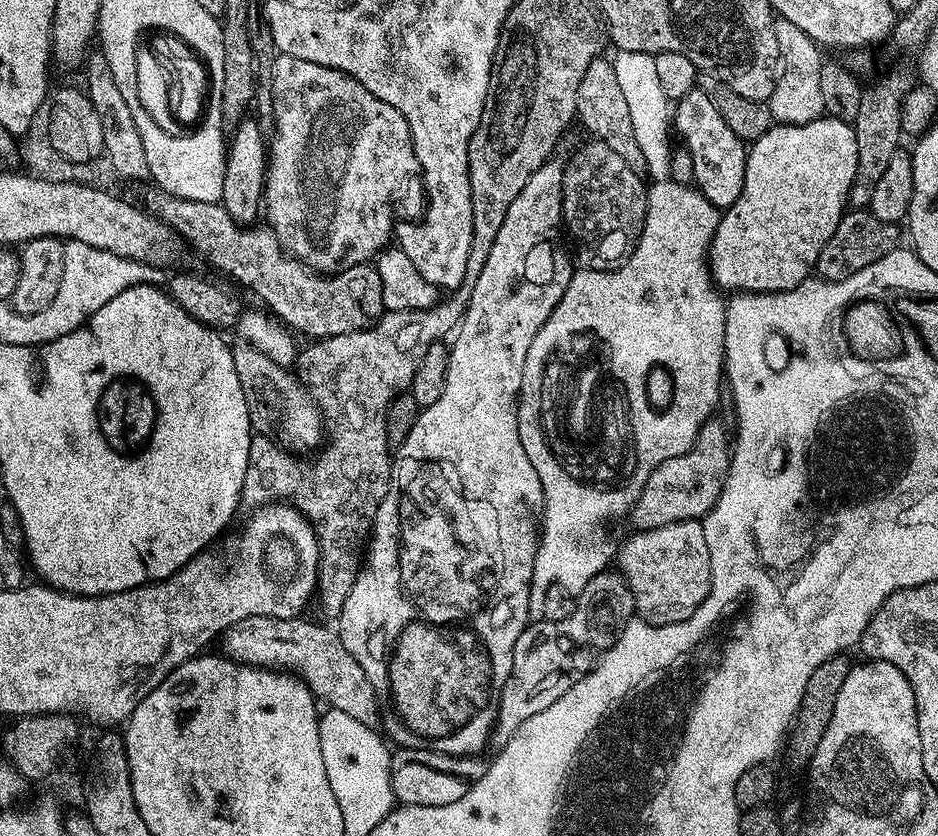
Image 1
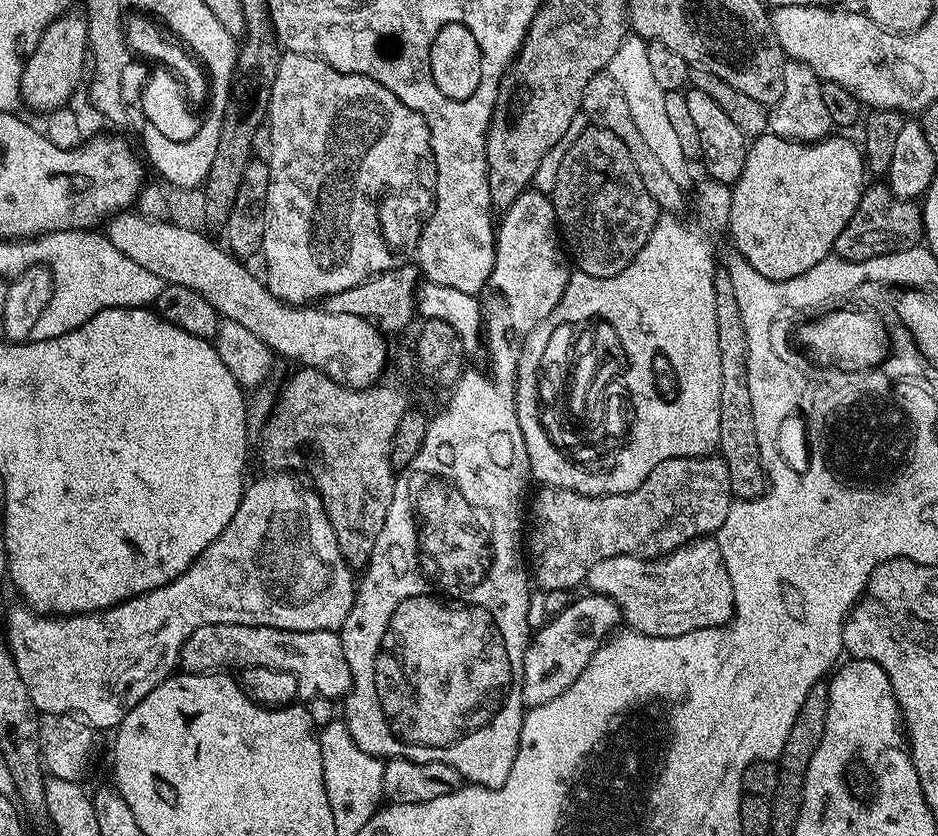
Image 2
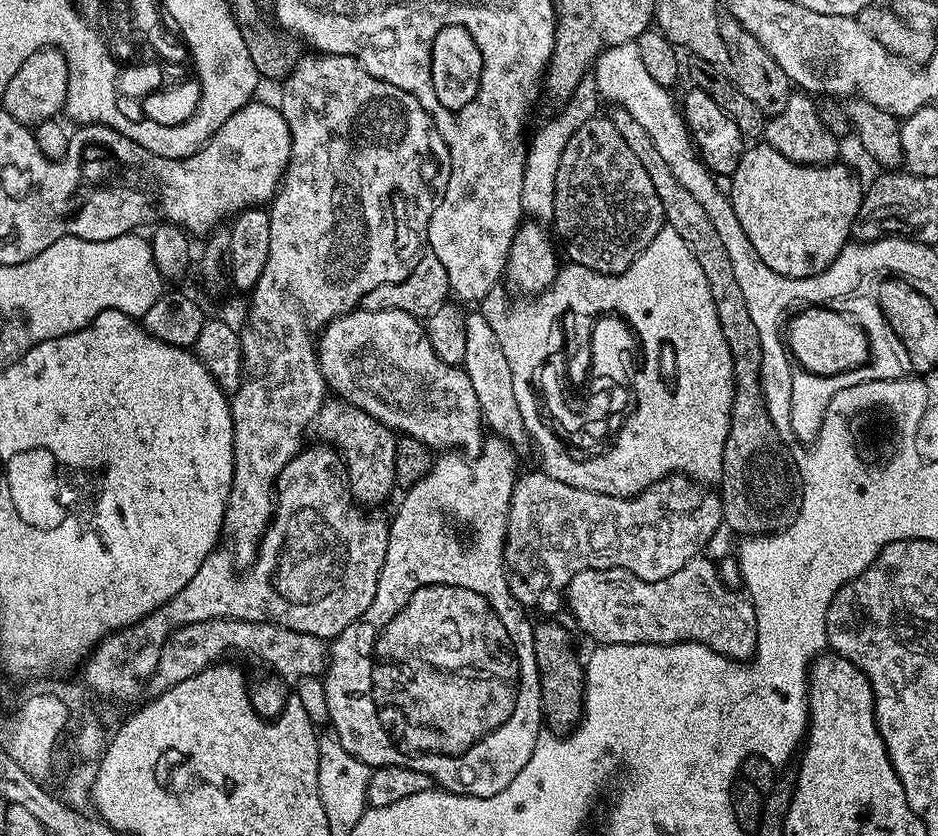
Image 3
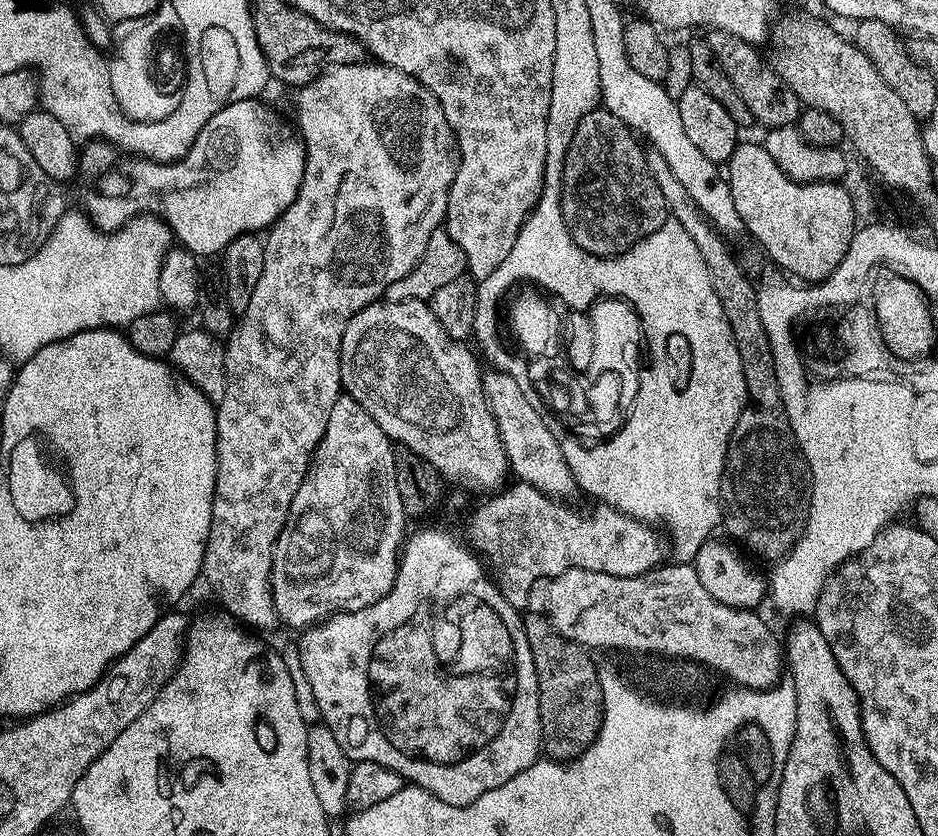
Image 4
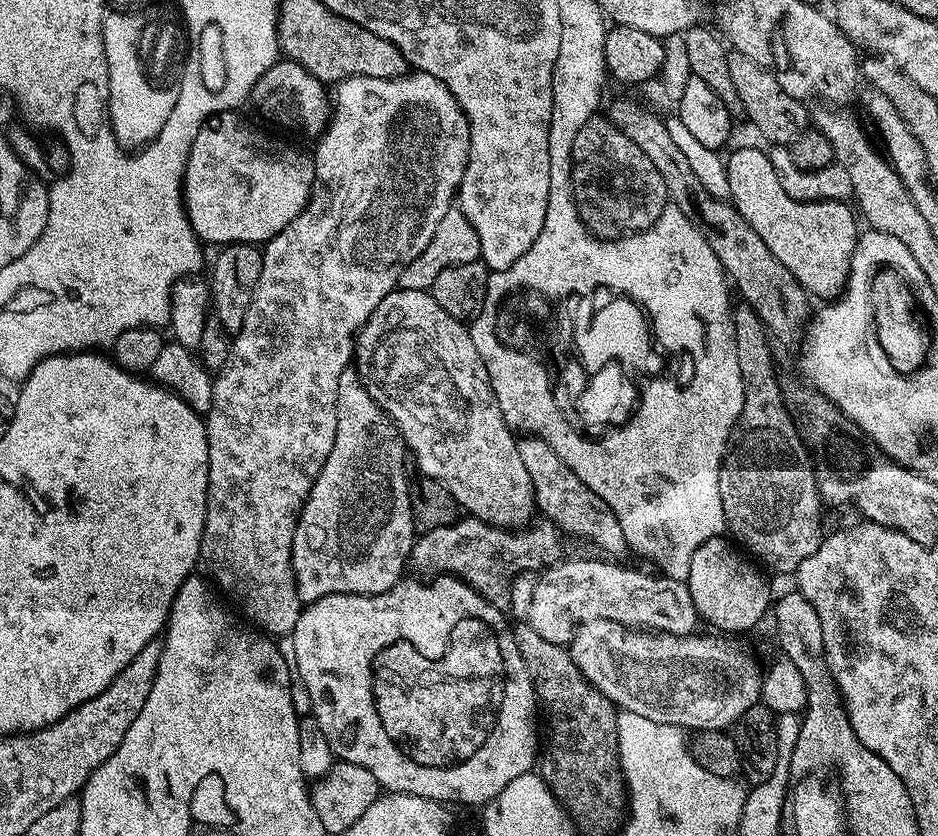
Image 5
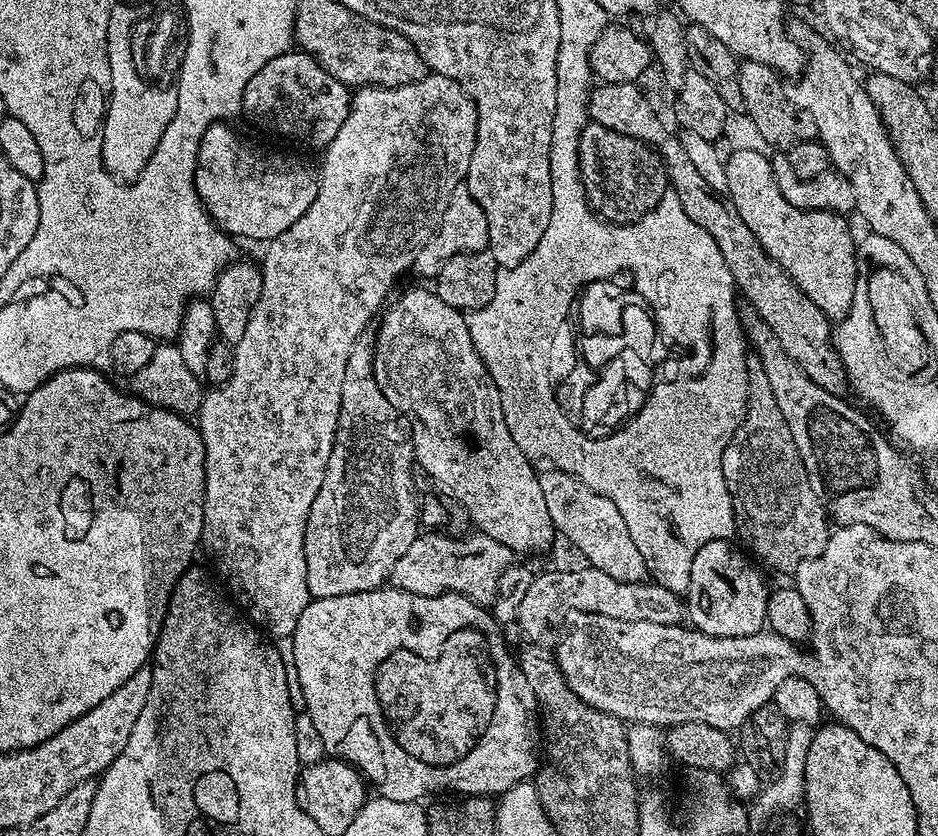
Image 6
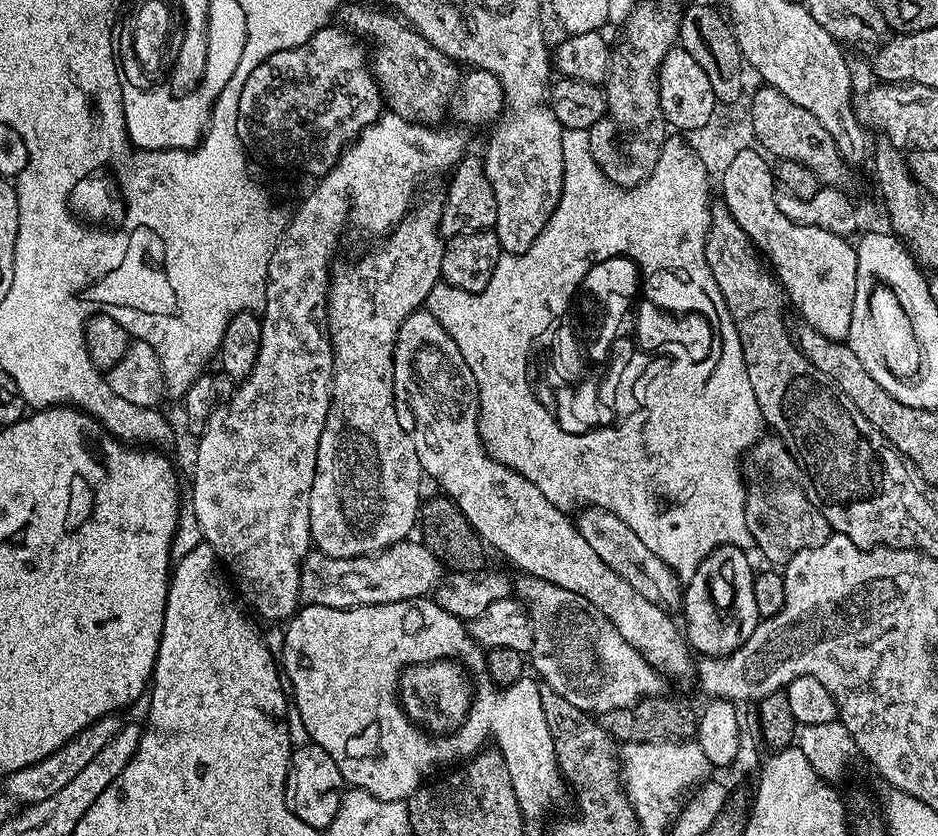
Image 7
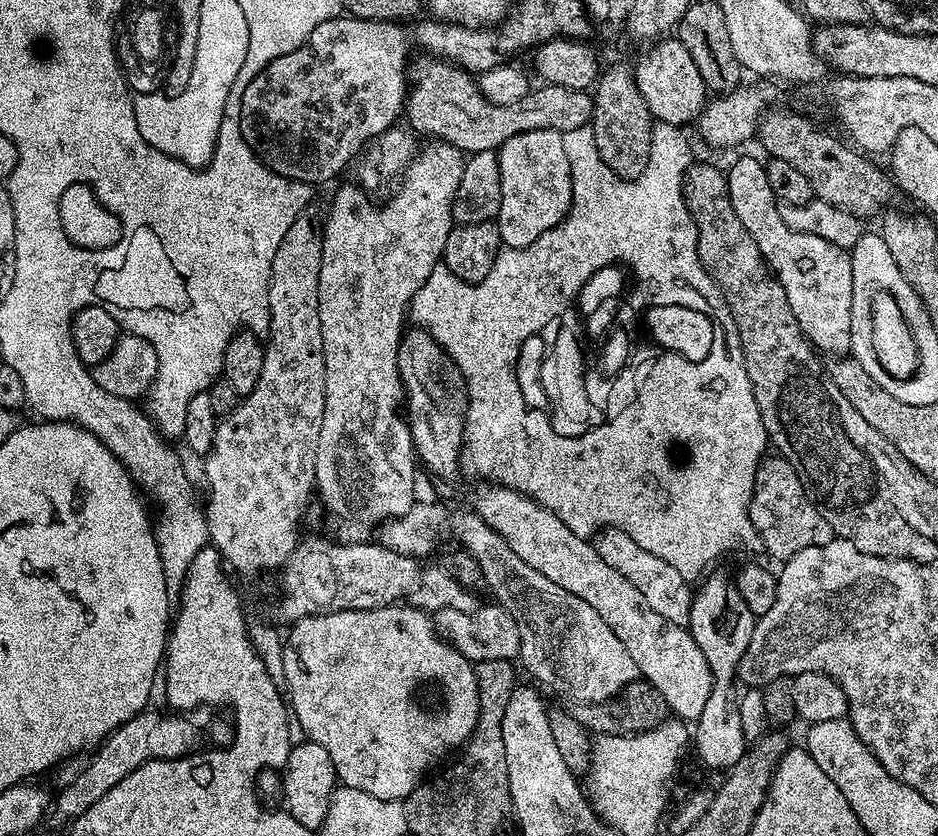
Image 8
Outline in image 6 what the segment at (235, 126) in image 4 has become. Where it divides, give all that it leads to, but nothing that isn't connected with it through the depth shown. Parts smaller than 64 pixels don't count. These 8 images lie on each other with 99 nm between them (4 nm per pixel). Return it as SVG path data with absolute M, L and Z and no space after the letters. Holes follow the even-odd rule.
M224 122L208 125L196 152L196 165L196 183L206 211L229 237L245 236L248 240L271 242L278 238L278 234L290 230L290 226L294 226L294 222L298 222L298 218L302 218L302 214L310 210L310 202L314 202L314 194L318 194L317 180L312 175L299 173L294 170L294 166L286 166L270 159L254 158L246 149L240 148L231 127ZM251 184L256 184L256 196L244 196Z

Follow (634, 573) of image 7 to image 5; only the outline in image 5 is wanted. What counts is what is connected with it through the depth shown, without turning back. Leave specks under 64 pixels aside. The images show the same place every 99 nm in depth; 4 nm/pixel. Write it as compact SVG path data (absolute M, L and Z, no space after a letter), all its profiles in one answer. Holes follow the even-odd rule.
M528 434L517 439L516 445L530 474L530 482L536 495L536 508L544 511L545 521L555 524L561 533L569 532L584 540L593 540L614 555L611 557L620 558L616 556L629 551L628 537L614 510L610 510L610 506L606 506L606 502L602 502L602 498L598 498L598 494L594 494L594 490L590 490L590 486L586 486L586 482L582 482L582 478L578 478L578 474L574 474L574 470L570 470L570 466L566 466L544 440Z

